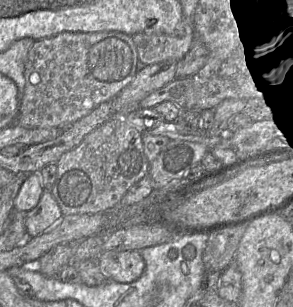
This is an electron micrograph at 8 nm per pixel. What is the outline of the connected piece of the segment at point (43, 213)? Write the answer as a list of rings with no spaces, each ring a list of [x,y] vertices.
[[[44,189],[38,204],[25,213],[25,227],[28,238],[39,236],[62,217],[62,211],[51,191]]]

